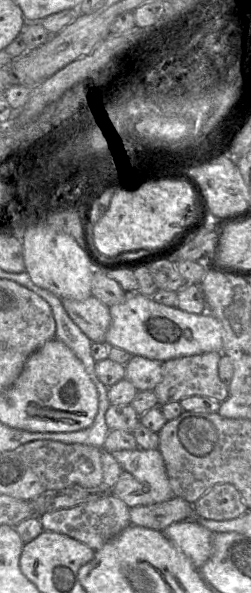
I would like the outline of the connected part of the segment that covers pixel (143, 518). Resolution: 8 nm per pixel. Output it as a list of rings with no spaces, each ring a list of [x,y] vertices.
[[[181,497],[153,504],[138,505],[129,509],[131,524],[163,531],[172,523],[194,520],[194,507]]]

